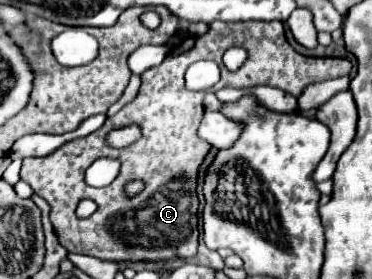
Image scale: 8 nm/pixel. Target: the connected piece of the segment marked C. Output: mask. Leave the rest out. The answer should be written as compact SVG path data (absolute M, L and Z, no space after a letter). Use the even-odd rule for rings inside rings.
M212 22L208 34L188 36L166 56L160 66L154 66L142 74L138 96L118 114L108 116L99 130L62 144L48 156L24 158L20 176L32 186L34 194L42 196L50 204L50 220L60 244L68 252L80 252L114 262L166 262L170 258L192 258L196 254L196 178L198 166L210 150L210 146L196 136L204 114L204 92L190 92L184 86L184 72L196 60L214 60L220 66L220 82L213 87L213 91L226 87L276 86L286 92L296 92L296 96L300 96L308 84L348 76L352 68L348 58L308 58L298 54L288 44L282 22ZM228 46L244 46L250 54L248 62L236 74L224 70L222 66L222 54ZM128 122L140 124L140 140L128 146L128 150L108 150L108 146L104 146L104 134ZM152 136L154 142L158 140L158 148L152 148ZM100 156L118 158L122 162L122 170L110 186L92 188L84 182L84 172ZM130 180L144 182L144 190L136 196L126 196L124 184ZM84 198L98 204L96 214L86 220L76 216L76 204Z

